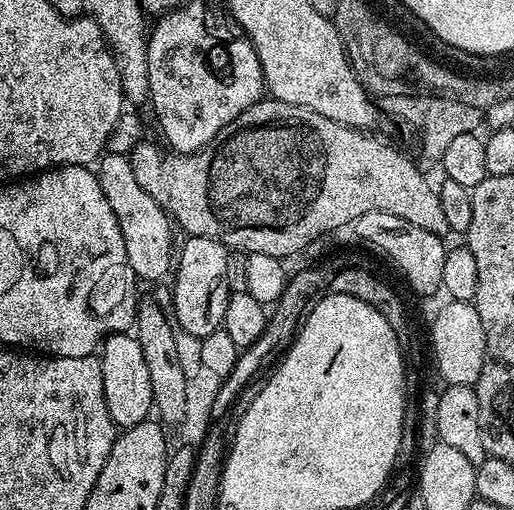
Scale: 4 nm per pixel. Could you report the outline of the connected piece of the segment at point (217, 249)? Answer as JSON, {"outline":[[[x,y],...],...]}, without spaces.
{"outline":[[[188,237],[185,242],[174,261],[171,312],[179,332],[202,338],[224,324],[230,292],[230,250],[221,241],[205,237]]]}

